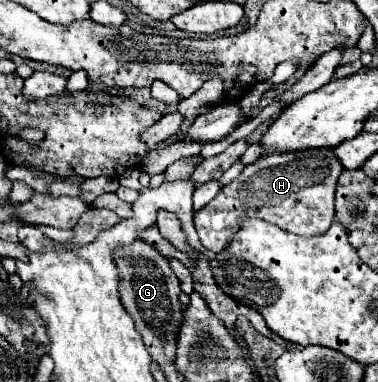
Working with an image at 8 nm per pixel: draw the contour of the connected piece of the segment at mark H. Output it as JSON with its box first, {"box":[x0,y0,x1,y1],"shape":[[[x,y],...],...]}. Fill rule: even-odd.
{"box":[195,148,345,252],"shape":[[[313,148],[295,152],[269,152],[245,166],[237,180],[223,186],[221,192],[199,212],[195,212],[195,228],[201,244],[211,252],[221,252],[243,216],[263,218],[299,236],[317,236],[331,226],[335,216],[337,178],[345,168],[333,148]]]}

